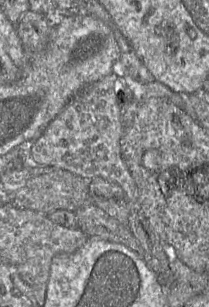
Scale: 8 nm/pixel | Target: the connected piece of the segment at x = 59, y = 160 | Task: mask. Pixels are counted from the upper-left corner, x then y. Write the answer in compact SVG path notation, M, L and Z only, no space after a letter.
M116 74L86 86L50 122L30 148L29 162L70 171L87 180L96 177L119 185L132 206L137 205L137 187L120 149L122 107L126 103L126 80Z

